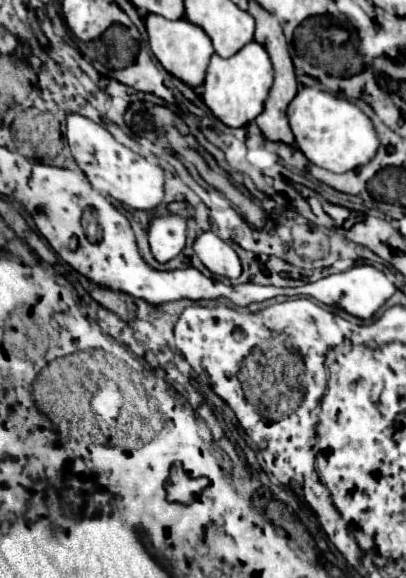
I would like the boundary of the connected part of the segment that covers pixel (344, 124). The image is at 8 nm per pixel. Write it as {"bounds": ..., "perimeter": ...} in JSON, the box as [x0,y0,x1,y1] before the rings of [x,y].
{"bounds":[287,86,379,172],"perimeter":[[[301,86],[287,110],[291,130],[299,150],[315,164],[331,172],[347,172],[365,166],[379,148],[379,138],[369,116],[345,98],[329,92]]]}

